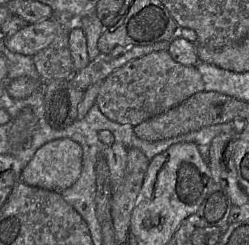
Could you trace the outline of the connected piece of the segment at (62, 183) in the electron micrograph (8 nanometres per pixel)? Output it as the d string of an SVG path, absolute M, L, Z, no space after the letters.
M69 139L50 141L39 148L24 167L20 181L61 193L72 186L82 170L82 148Z

